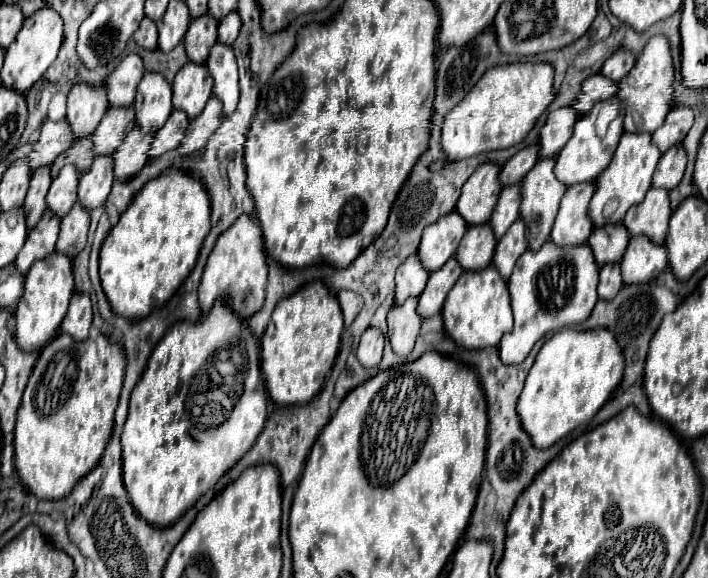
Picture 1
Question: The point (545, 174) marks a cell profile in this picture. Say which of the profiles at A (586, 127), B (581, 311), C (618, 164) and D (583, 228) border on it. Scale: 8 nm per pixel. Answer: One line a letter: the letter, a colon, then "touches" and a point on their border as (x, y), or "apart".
A: touches (555, 176)
B: touches (539, 248)
C: apart
D: touches (559, 203)

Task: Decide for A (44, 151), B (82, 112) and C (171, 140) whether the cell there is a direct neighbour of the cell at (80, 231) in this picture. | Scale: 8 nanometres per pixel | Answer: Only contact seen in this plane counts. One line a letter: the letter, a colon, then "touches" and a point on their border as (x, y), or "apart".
A: apart
B: apart
C: apart

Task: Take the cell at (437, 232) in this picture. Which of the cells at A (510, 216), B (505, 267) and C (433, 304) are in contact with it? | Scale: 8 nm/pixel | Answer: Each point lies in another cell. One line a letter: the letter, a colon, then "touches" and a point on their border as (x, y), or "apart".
A: apart
B: apart
C: touches (442, 265)

